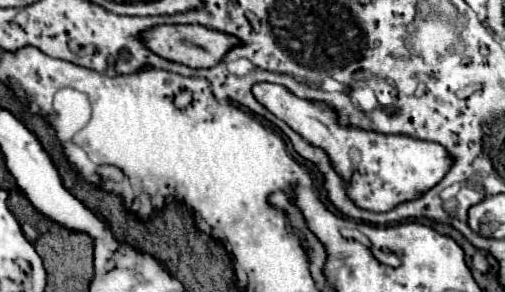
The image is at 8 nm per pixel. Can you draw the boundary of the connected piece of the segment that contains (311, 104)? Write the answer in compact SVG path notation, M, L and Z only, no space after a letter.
M258 83L254 85L252 93L270 113L288 123L298 135L306 137L306 141L310 141L312 145L326 149L338 173L340 165L352 165L348 193L362 209L390 211L400 203L418 199L420 195L436 187L454 163L454 157L440 143L414 139L410 135L384 135L354 125L340 125L338 111L334 107L322 101L300 99L282 85Z

